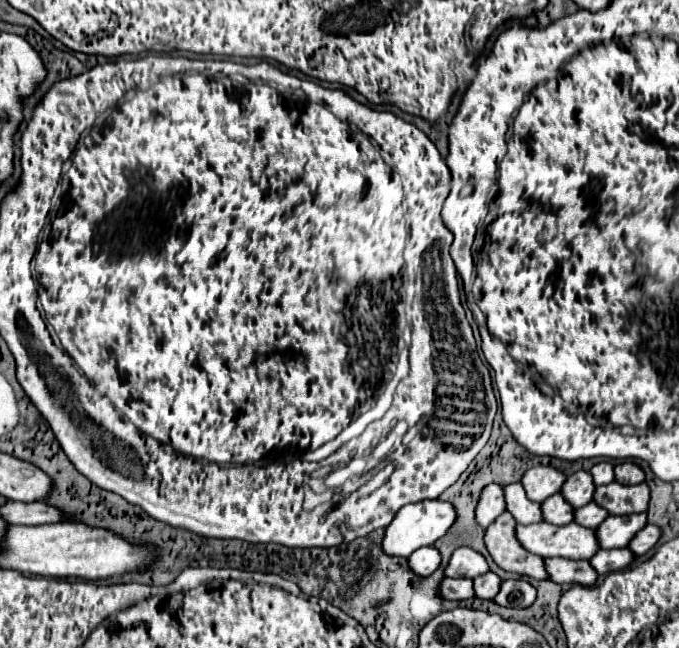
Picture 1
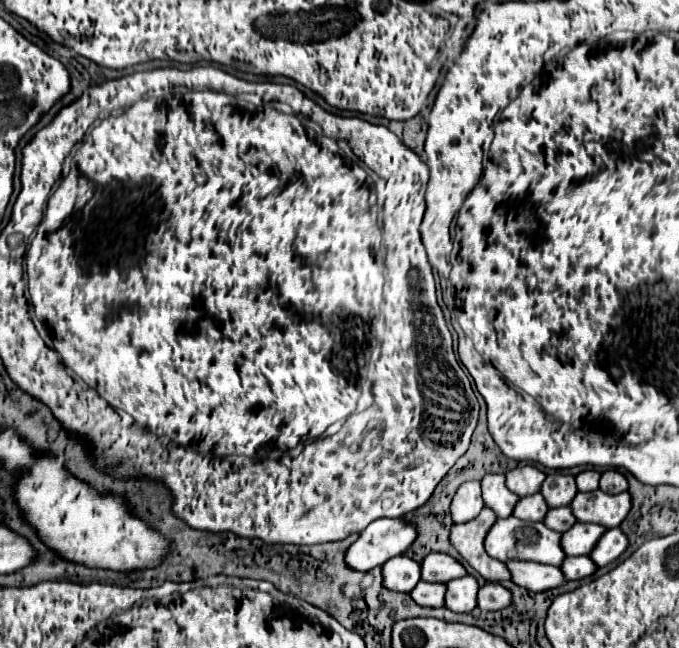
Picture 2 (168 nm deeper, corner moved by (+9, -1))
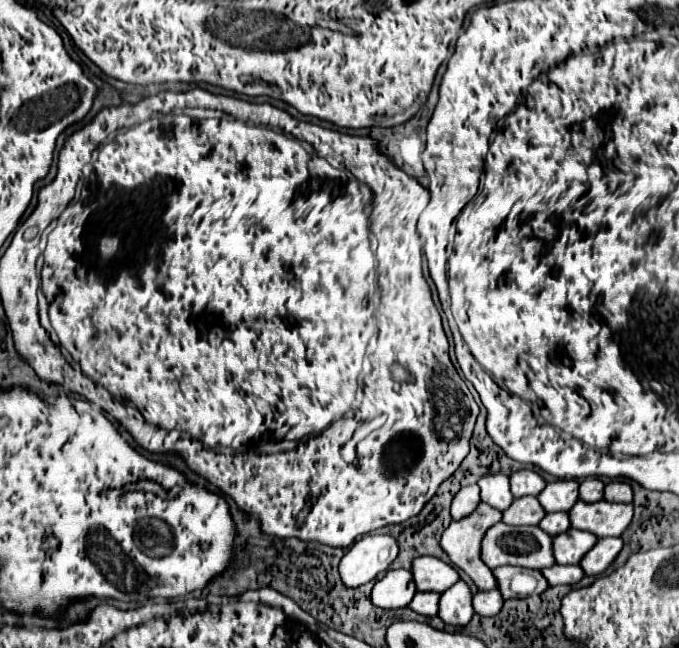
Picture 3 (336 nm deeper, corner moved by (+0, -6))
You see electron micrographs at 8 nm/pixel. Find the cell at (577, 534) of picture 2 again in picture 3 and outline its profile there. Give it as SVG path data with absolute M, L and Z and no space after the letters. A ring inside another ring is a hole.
M567 529L553 537L553 557L559 565L579 565L581 557L597 543L597 537L579 529Z

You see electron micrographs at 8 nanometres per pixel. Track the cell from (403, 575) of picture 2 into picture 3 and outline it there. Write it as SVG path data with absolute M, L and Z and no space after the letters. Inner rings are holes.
M405 569L387 571L371 591L371 603L379 609L399 609L407 607L415 595L415 585L411 573Z

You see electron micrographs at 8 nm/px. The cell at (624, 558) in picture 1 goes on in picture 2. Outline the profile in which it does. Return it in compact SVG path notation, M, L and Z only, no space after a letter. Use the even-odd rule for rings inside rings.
M572 556L572 558L564 560L564 564L560 568L566 572L568 580L582 580L582 578L592 576L598 570L598 566L594 564L594 560L590 556Z

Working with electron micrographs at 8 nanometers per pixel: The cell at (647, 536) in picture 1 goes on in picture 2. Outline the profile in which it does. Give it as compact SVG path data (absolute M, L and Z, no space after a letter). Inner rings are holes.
M612 528L600 538L590 556L592 560L596 560L598 566L606 566L618 560L626 552L626 548L628 548L628 536L620 528Z

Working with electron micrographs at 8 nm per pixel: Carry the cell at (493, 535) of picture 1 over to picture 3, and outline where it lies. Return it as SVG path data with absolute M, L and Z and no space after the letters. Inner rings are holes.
M479 503L477 509L475 509L471 515L463 517L463 519L459 519L459 521L451 521L449 527L443 531L441 541L439 541L441 547L443 547L443 551L449 555L451 563L453 563L455 567L463 569L463 571L473 579L473 583L475 583L481 591L497 589L497 581L493 581L491 569L481 561L481 555L479 555L479 553L481 553L481 539L483 539L483 533L485 533L491 525L495 525L497 521L501 521L501 511L493 509L491 505Z

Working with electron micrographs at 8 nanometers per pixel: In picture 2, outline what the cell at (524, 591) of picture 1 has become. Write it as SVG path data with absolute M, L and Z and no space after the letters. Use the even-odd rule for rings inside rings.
M488 582L478 592L478 608L486 612L504 610L512 604L512 592L498 582Z

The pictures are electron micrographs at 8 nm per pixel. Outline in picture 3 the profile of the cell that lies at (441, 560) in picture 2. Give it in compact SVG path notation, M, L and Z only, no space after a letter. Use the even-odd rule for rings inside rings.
M417 557L411 565L411 573L417 591L443 593L459 581L457 571L437 557Z

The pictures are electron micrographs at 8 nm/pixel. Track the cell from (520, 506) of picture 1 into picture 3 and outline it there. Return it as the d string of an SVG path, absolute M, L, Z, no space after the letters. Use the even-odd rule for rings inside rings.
M495 473L495 475L485 475L479 479L477 483L481 487L481 501L489 503L491 507L503 511L511 505L513 495L509 491L509 477L503 473Z

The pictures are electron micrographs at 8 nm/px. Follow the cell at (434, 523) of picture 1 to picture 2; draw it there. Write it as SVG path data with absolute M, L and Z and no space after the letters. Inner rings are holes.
M380 518L370 524L360 538L348 548L346 564L366 572L382 566L390 558L404 554L418 538L418 528L404 518Z

